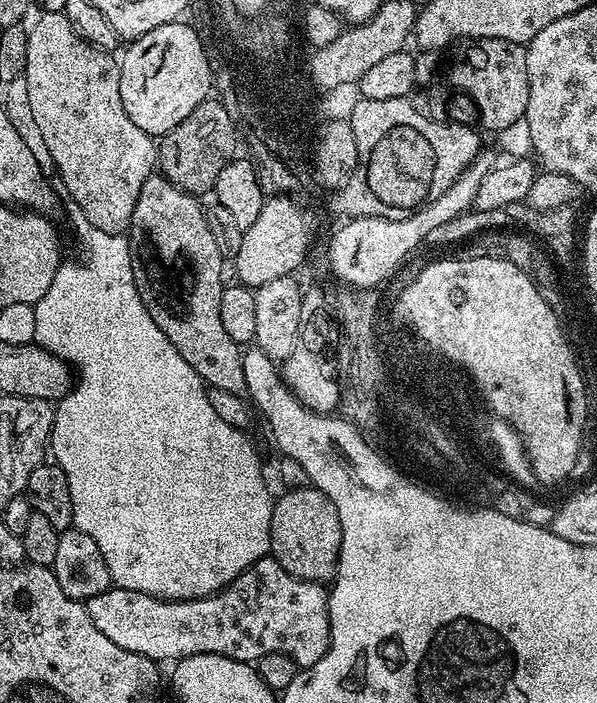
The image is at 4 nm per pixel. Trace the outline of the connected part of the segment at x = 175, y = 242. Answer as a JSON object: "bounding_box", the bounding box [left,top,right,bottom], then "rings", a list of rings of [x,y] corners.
{"bounding_box":[126,174,247,397],"rings":[[[154,174],[142,186],[142,194],[138,194],[138,206],[134,206],[134,214],[132,221],[129,222],[126,235],[128,245],[132,251],[132,269],[134,270],[134,286],[138,286],[138,294],[142,298],[142,306],[146,306],[146,310],[150,310],[150,318],[154,318],[154,322],[158,326],[158,330],[162,330],[162,334],[166,334],[166,338],[170,338],[170,342],[174,346],[174,350],[178,350],[178,354],[182,354],[182,358],[186,358],[186,362],[190,362],[190,366],[200,375],[201,380],[209,389],[217,388],[220,392],[229,392],[232,396],[243,397],[247,393],[246,374],[242,374],[242,348],[241,345],[234,342],[234,338],[230,338],[230,334],[226,334],[226,326],[222,326],[222,294],[226,287],[224,281],[224,260],[220,257],[222,253],[222,245],[216,239],[213,225],[210,223],[209,213],[204,212],[204,208],[199,204],[201,202],[195,195],[192,195],[175,185],[163,174]]]}

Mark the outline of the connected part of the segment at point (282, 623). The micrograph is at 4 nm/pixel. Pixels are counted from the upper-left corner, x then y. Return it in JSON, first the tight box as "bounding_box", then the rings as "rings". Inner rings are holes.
{"bounding_box":[86,558,330,670],"rings":[[[274,558],[254,562],[230,583],[212,593],[211,596],[196,596],[193,600],[159,600],[138,590],[107,588],[102,594],[94,594],[86,602],[90,622],[115,642],[122,650],[142,654],[146,658],[163,662],[175,662],[194,654],[222,654],[226,658],[255,662],[262,654],[286,654],[297,669],[307,670],[326,654],[330,642],[330,614],[328,613],[329,589],[314,580],[294,578]]]}

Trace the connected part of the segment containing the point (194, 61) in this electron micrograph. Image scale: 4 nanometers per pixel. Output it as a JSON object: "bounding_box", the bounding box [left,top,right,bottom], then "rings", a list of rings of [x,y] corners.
{"bounding_box":[118,22,214,138],"rings":[[[188,22],[158,26],[158,30],[142,34],[127,47],[124,57],[121,55],[118,60],[122,106],[138,130],[161,138],[174,130],[199,103],[209,99],[214,81],[206,50],[198,32]]]}

